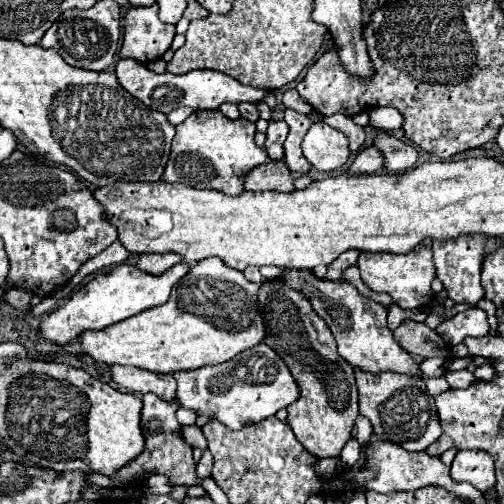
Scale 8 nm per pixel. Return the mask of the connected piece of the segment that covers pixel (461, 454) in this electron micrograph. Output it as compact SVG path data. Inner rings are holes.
M458 451L452 463L452 479L466 481L484 493L496 485L494 461L484 451Z

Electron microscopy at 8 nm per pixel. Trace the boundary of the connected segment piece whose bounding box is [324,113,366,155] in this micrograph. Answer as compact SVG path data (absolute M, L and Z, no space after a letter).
M336 113L336 115L330 115L330 117L324 117L324 121L326 121L330 127L342 131L342 133L350 139L350 149L352 149L354 155L360 151L360 147L362 147L364 141L366 141L366 133L364 133L362 127L358 127L358 125L352 121L352 117L346 117L346 115L342 115L342 113Z

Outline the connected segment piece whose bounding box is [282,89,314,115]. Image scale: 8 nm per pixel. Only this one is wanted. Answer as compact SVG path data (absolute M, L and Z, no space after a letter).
M288 89L288 91L282 95L282 103L284 103L288 109L294 109L294 111L304 113L304 115L308 115L308 113L314 111L312 105L310 105L308 101L304 101L304 99L298 95L296 89Z

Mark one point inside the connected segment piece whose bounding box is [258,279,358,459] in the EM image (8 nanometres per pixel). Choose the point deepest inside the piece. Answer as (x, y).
(322, 420)

